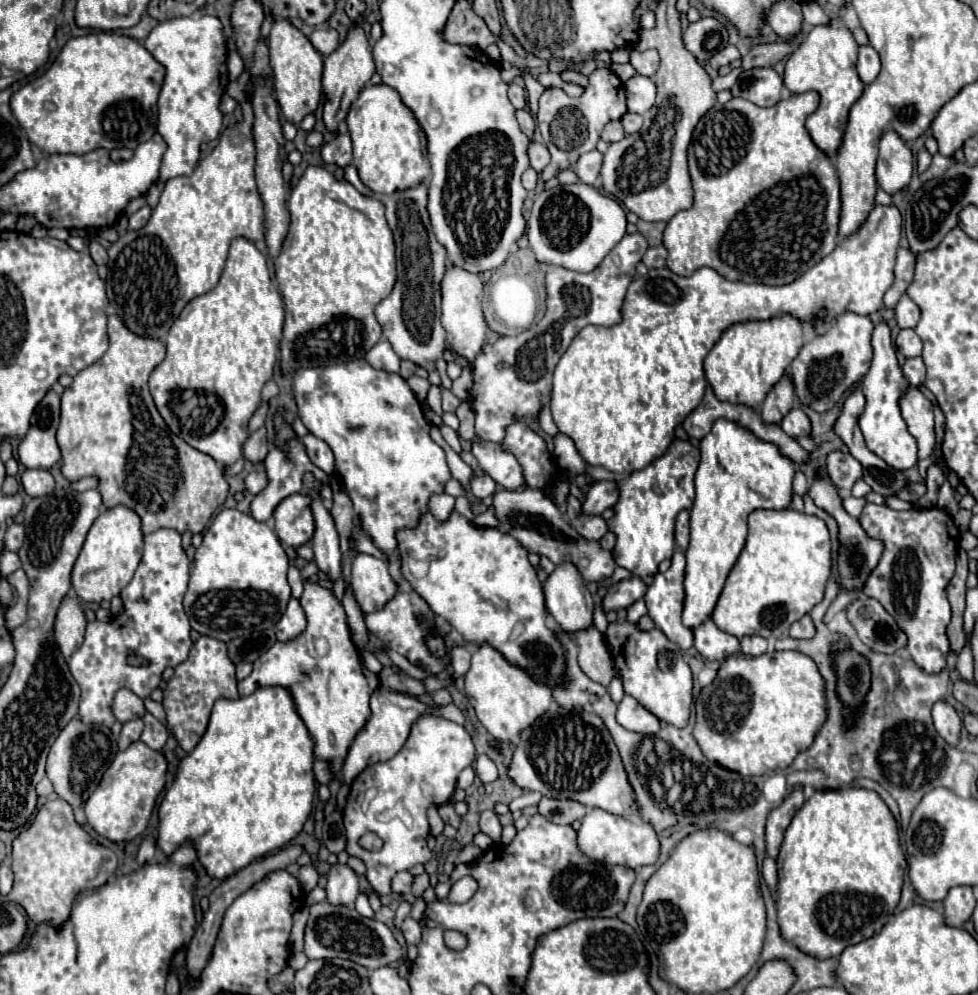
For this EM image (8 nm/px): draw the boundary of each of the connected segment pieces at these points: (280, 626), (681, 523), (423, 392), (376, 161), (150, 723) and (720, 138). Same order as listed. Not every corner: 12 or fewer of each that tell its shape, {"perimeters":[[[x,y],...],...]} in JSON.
{"perimeters":[[[291,597],[275,625],[279,641],[297,637],[307,625],[299,599]],[[689,511],[677,515],[675,541],[689,545]],[[418,376],[407,379],[419,401],[426,400],[431,383]],[[389,85],[345,121],[353,165],[391,195],[431,175],[421,127]],[[151,713],[143,717],[141,741],[159,751],[169,739],[167,727]],[[819,93],[713,105],[667,267],[787,285],[837,247]]]}

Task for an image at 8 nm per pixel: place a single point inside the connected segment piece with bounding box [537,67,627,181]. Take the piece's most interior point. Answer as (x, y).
(569, 126)

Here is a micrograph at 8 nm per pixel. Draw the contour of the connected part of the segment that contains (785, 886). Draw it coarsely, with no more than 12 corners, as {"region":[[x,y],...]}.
{"region":[[817,791],[777,857],[781,937],[839,957],[893,917],[883,799]]}

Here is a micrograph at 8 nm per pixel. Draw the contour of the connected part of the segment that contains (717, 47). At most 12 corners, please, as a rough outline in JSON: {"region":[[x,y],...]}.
{"region":[[713,17],[691,23],[683,45],[701,65],[727,47]]}

